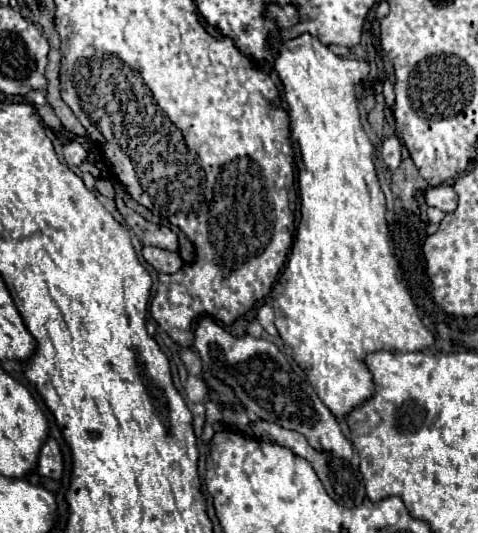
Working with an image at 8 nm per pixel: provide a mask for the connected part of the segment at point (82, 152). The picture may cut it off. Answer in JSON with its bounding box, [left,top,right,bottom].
[63,141,87,168]

